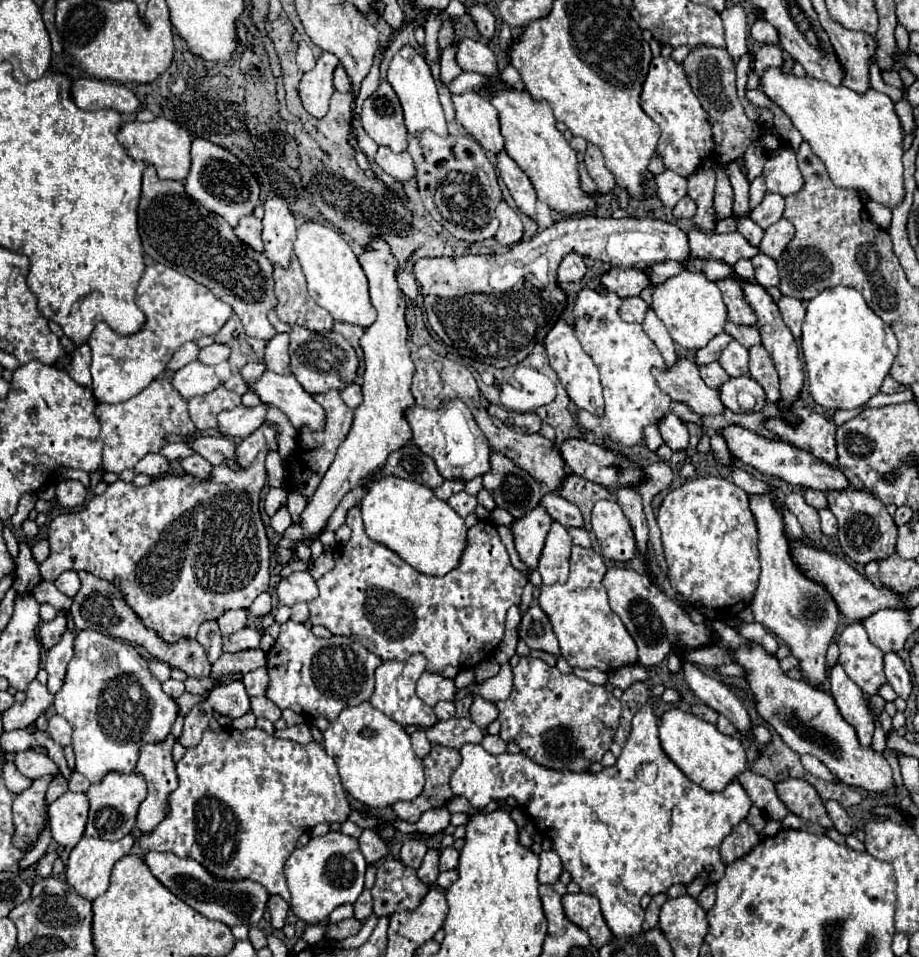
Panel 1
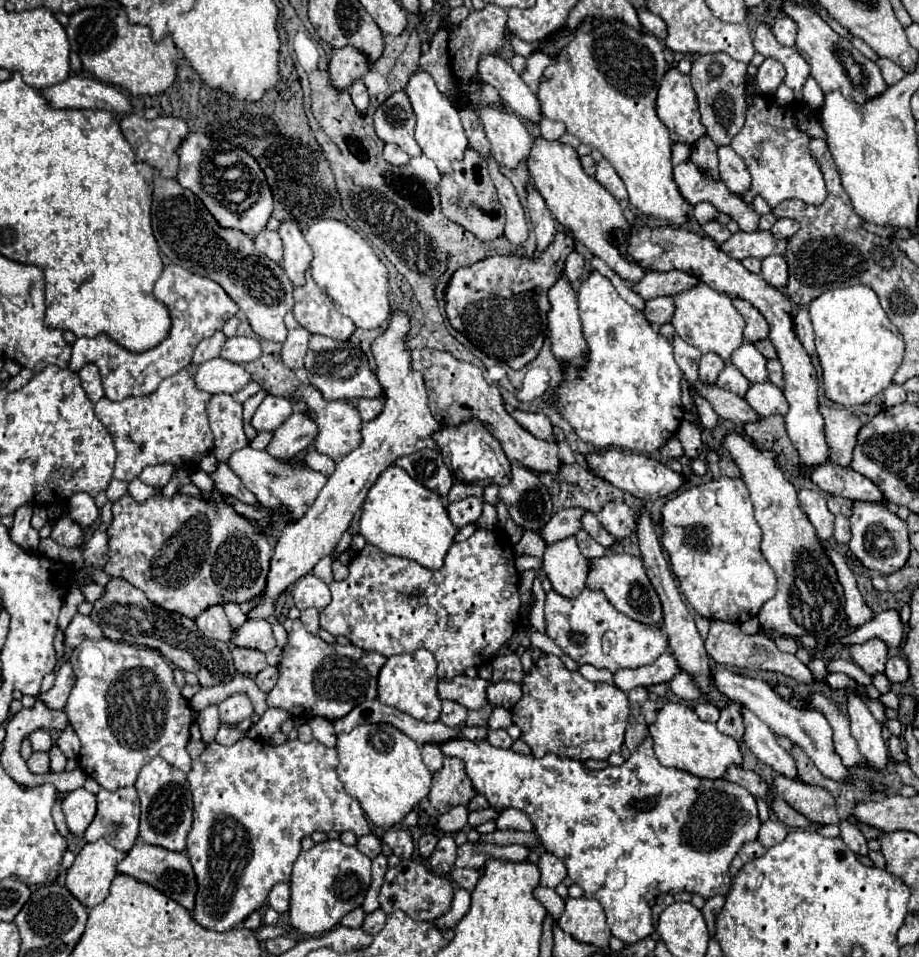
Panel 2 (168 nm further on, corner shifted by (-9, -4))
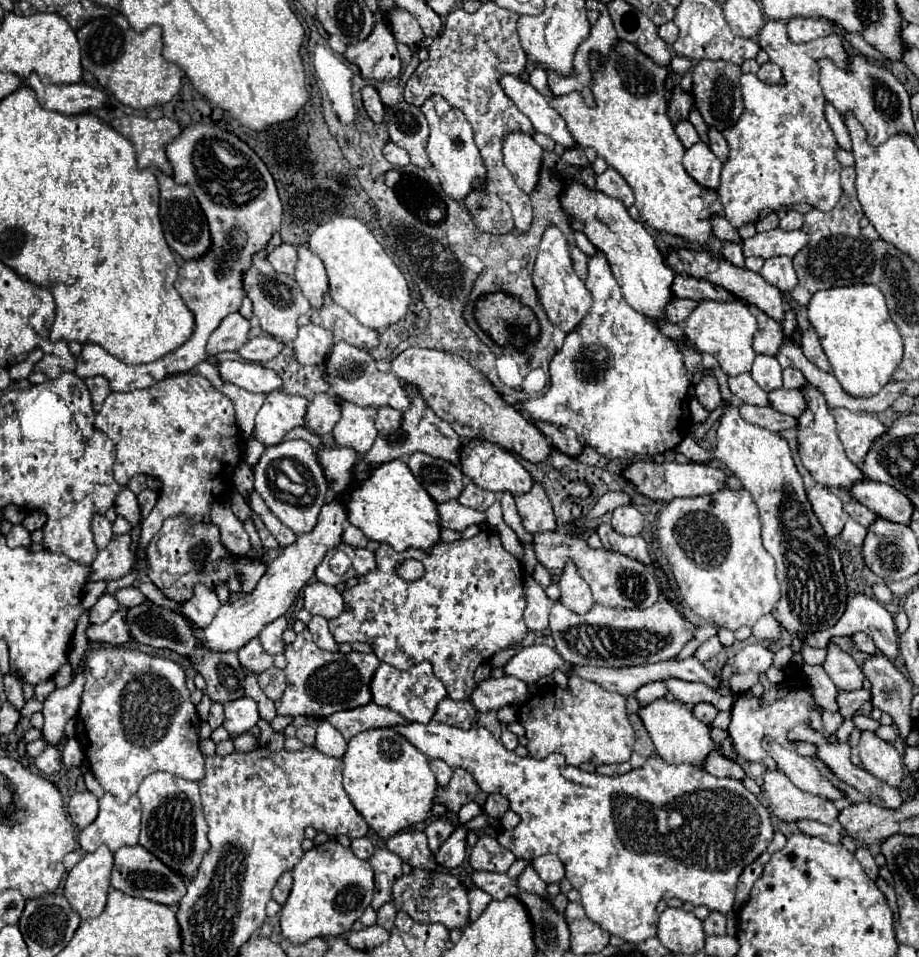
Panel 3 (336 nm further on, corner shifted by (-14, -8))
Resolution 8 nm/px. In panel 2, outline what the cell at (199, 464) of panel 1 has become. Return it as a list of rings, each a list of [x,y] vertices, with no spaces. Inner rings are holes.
[[[219,464],[217,466],[217,472],[211,474],[211,478],[215,480],[215,486],[217,486],[217,492],[221,494],[231,494],[235,496],[237,500],[249,504],[249,506],[259,506],[257,498],[253,492],[249,492],[243,482],[237,478],[237,474],[233,474],[233,470],[227,466],[227,464]]]

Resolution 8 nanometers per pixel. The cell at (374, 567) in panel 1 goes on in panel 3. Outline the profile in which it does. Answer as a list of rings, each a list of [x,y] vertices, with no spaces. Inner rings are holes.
[[[482,530],[470,540],[438,542],[432,554],[424,554],[422,550],[414,548],[406,552],[394,552],[388,544],[382,544],[376,550],[376,568],[360,576],[354,588],[346,588],[342,598],[342,614],[328,622],[336,642],[366,642],[382,662],[400,670],[410,670],[410,666],[430,660],[436,678],[442,680],[448,696],[454,700],[468,700],[476,686],[474,670],[482,662],[490,660],[498,650],[520,642],[528,632],[522,618],[522,610],[526,606],[522,566],[510,552],[502,548],[498,534],[490,530]],[[408,558],[424,564],[422,578],[414,582],[404,580],[396,572],[396,568]]]

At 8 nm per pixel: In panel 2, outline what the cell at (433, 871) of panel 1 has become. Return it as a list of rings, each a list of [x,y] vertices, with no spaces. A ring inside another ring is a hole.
[[[445,834],[439,842],[437,842],[437,848],[435,852],[429,856],[429,866],[435,874],[449,874],[453,870],[453,864],[455,864],[455,858],[457,858],[457,846],[455,846],[455,840],[451,834]]]

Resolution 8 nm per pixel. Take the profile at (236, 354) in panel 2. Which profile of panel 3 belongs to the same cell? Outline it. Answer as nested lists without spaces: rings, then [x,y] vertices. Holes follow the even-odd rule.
[[[258,336],[258,338],[252,338],[252,340],[248,340],[240,350],[238,350],[238,354],[244,358],[244,360],[248,360],[248,362],[258,362],[258,364],[262,364],[262,362],[268,362],[268,360],[272,360],[280,350],[282,350],[282,342],[278,342],[276,338],[272,338],[272,336]]]

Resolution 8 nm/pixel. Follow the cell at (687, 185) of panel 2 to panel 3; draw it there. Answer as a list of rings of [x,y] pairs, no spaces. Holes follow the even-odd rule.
[[[704,142],[694,144],[686,150],[684,156],[684,170],[702,186],[708,190],[718,190],[722,162],[710,152],[710,148]]]

